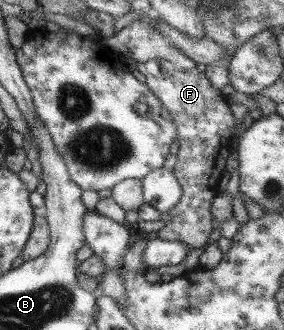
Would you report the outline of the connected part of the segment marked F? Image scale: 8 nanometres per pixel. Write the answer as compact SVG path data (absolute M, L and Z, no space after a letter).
M131 21L115 35L99 40L113 54L134 60L135 69L145 77L144 85L163 103L176 129L179 151L172 173L182 194L179 201L167 210L169 221L156 233L161 240L179 241L189 249L201 248L207 244L216 224L209 206L218 193L218 181L231 151L233 117L226 97L209 84L204 73L195 69L195 62L173 47L155 27L143 21Z

